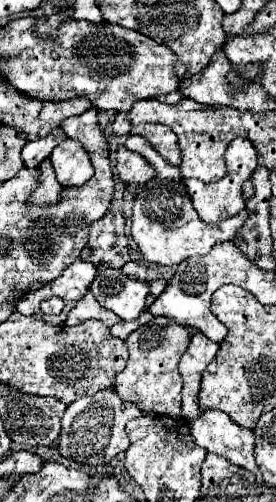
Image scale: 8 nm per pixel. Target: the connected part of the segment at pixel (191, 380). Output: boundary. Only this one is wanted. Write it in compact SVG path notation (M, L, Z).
M195 333L191 337L191 345L183 353L179 361L179 373L183 377L183 411L181 415L189 421L197 419L203 411L199 409L197 395L201 387L201 375L205 367L213 361L215 353L219 351L219 345L207 339L203 333Z

